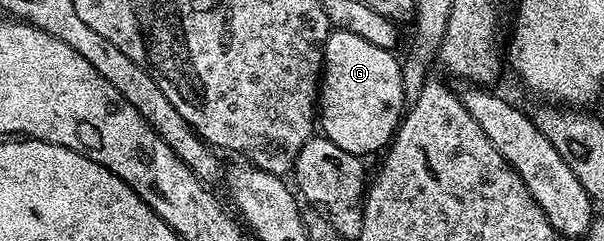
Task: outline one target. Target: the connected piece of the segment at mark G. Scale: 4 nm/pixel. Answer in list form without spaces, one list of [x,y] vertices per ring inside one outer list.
[[[332,29],[327,35],[327,42],[323,45],[323,69],[321,71],[321,89],[319,91],[319,101],[317,103],[317,122],[321,127],[322,137],[333,140],[333,144],[337,144],[337,148],[345,148],[345,152],[357,154],[360,156],[368,156],[374,150],[382,151],[384,147],[390,143],[395,137],[396,131],[399,129],[401,119],[405,114],[405,103],[403,100],[403,68],[400,59],[394,58],[395,54],[385,48],[379,48],[376,44],[371,44],[368,40],[363,40],[361,36],[355,35],[353,32]]]

